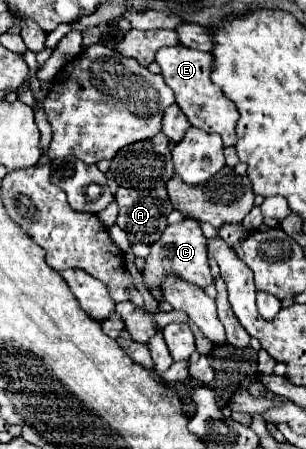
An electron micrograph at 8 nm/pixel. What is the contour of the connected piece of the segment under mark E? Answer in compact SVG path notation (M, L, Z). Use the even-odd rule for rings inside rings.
M175 45L175 47L161 47L157 51L155 61L161 67L163 79L171 85L171 89L175 93L175 103L187 115L189 123L197 129L207 131L207 133L219 133L225 147L235 147L235 143L237 143L235 125L237 125L237 119L239 119L239 111L223 95L223 91L211 81L213 55L197 51L197 49L183 47L183 45Z

